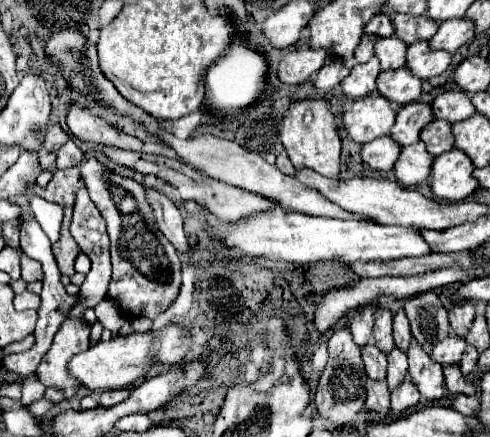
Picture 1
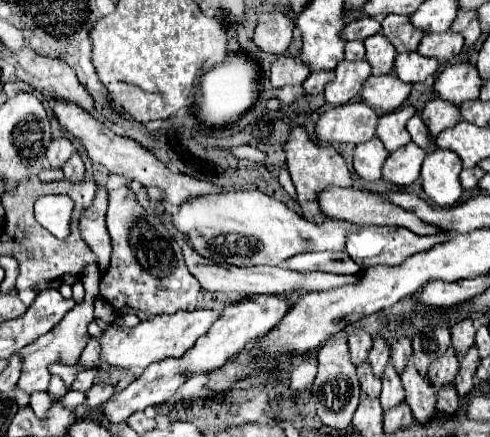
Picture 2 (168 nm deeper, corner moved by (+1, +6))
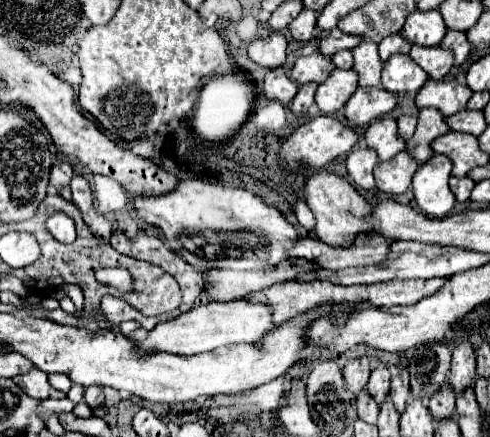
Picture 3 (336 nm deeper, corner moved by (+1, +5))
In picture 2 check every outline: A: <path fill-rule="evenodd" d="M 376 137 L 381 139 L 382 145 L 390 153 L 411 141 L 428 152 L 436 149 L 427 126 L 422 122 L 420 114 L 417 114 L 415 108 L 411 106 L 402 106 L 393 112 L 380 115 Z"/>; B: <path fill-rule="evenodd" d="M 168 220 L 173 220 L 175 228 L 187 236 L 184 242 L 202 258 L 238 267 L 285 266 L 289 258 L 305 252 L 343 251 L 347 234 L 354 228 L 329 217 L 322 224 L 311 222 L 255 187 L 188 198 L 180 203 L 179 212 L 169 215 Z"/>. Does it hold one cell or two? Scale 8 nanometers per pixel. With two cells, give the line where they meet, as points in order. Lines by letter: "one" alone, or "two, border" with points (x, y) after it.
A: two, border (415, 112), (405, 123), (405, 129), (411, 140)
B: one

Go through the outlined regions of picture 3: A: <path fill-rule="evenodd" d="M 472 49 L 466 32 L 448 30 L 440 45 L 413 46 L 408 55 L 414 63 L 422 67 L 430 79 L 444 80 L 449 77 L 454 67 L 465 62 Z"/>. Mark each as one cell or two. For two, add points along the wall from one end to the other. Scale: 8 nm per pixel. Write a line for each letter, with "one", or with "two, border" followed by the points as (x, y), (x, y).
A: two, border (439, 46), (445, 47), (450, 51), (453, 55), (453, 64), (455, 66)

